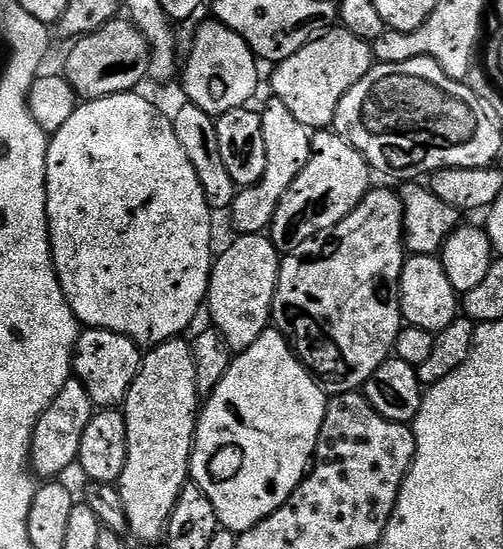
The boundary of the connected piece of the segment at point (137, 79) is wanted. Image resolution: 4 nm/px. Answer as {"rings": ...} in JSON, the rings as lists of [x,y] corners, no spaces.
{"rings":[[[116,18],[100,26],[96,34],[81,36],[73,41],[69,48],[64,75],[83,101],[135,91],[139,87],[137,84],[149,77],[150,47],[144,34],[140,34],[140,30],[129,19]]]}

